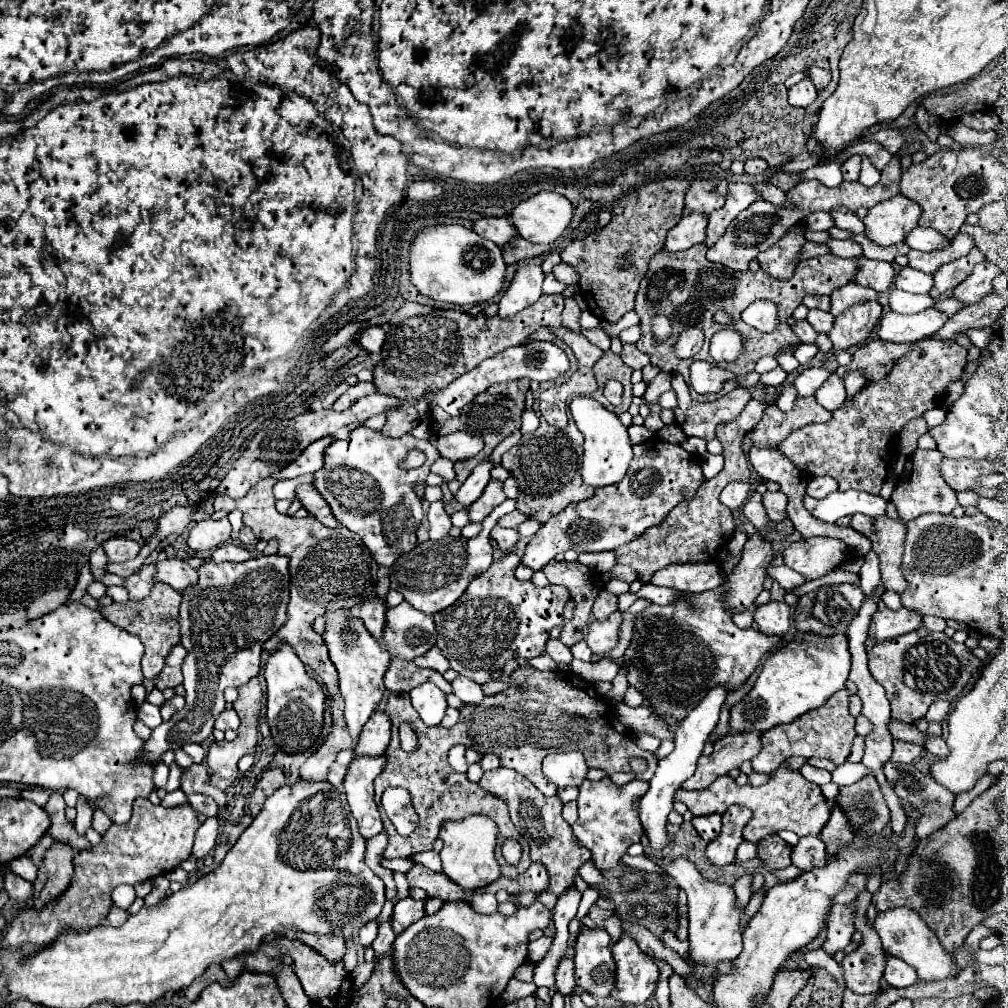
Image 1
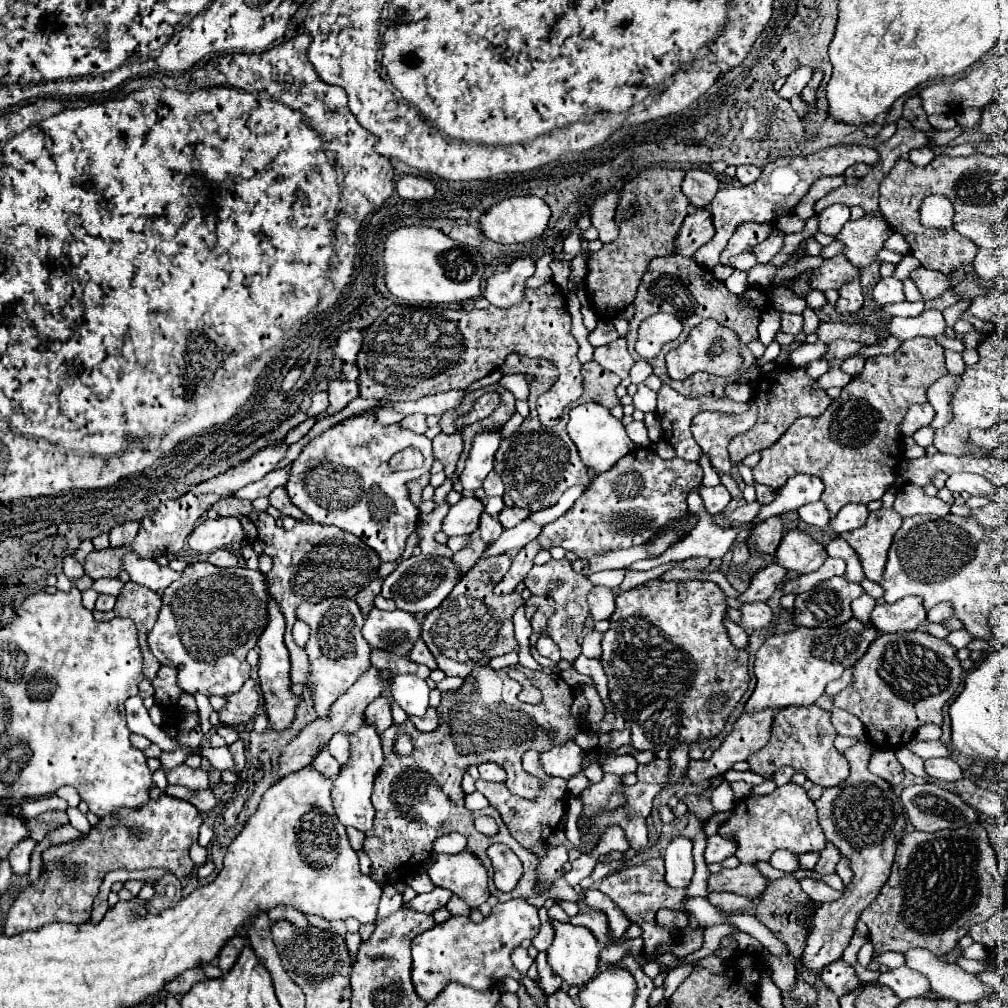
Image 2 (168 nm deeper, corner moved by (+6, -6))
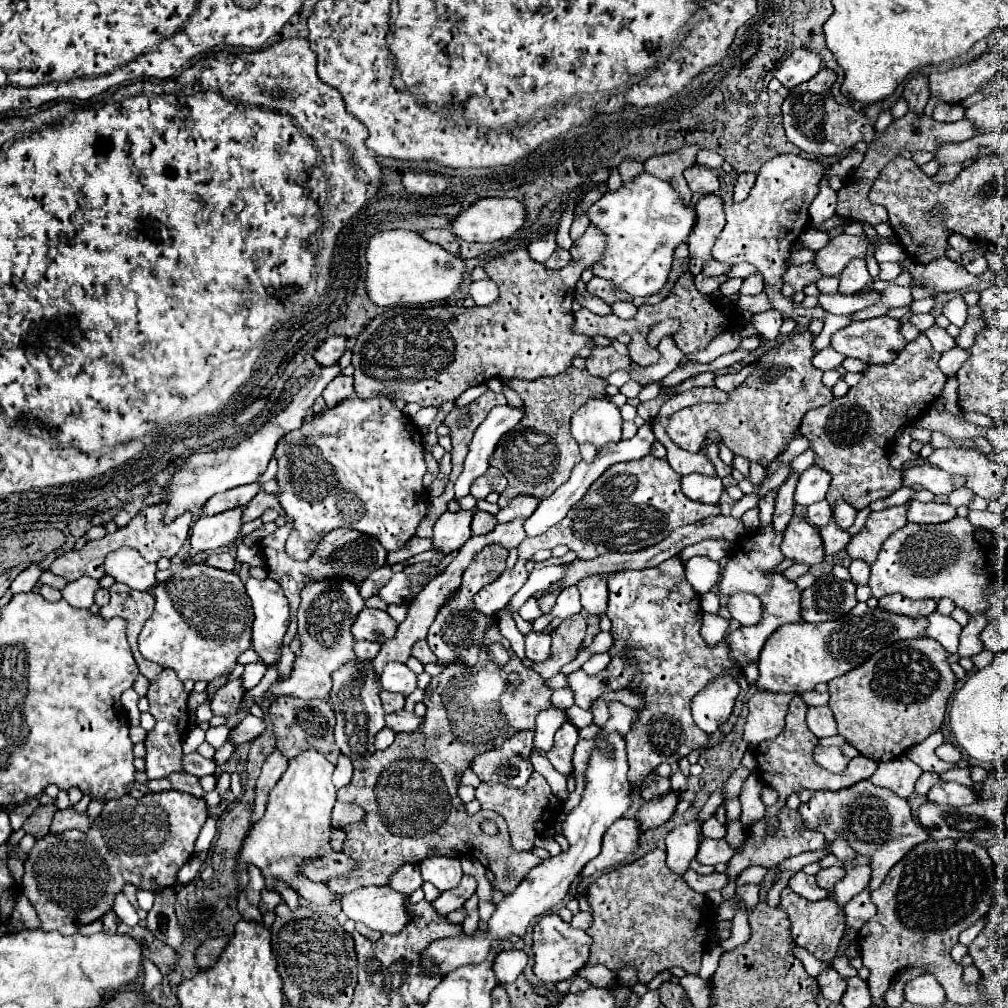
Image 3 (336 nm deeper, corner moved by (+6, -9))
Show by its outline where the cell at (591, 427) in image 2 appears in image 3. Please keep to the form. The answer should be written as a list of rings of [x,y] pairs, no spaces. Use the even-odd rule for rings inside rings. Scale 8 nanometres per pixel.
[[[594,398],[572,416],[570,430],[578,444],[588,442],[596,450],[602,450],[604,446],[622,440],[622,416],[608,398]]]

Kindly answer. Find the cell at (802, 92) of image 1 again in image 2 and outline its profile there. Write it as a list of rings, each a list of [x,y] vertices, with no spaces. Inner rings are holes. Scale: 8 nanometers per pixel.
[[[798,67],[798,69],[794,69],[788,77],[786,77],[786,83],[782,85],[782,89],[780,89],[780,97],[784,97],[784,99],[790,99],[790,97],[794,97],[794,95],[800,95],[802,93],[802,89],[806,87],[806,83],[810,81],[810,77],[812,77],[812,69],[810,67]]]

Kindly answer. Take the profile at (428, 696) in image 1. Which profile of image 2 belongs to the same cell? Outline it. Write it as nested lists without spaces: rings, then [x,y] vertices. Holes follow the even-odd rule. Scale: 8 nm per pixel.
[[[410,673],[406,675],[394,675],[390,679],[390,693],[394,701],[408,713],[416,717],[424,717],[428,709],[428,693],[430,687],[424,679],[414,677]]]

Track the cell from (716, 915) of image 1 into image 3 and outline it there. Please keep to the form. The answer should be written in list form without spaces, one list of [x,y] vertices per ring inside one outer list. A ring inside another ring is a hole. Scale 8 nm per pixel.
[[[694,820],[690,824],[674,828],[666,836],[666,866],[678,874],[684,876],[690,860],[698,852],[698,832],[700,832],[702,820]]]

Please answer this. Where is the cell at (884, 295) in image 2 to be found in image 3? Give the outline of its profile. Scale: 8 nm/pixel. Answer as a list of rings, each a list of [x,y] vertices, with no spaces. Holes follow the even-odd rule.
[[[866,290],[866,292],[854,294],[854,296],[820,294],[818,306],[822,306],[830,314],[852,314],[856,310],[864,310],[864,308],[878,304],[880,298],[882,298],[882,292],[878,292],[878,290]]]

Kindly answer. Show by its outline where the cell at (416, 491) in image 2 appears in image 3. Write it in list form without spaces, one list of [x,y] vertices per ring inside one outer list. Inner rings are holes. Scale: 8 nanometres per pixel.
[[[426,452],[426,464],[428,464],[428,472],[424,476],[424,486],[428,488],[434,482],[434,478],[438,476],[438,462],[432,458],[430,452]]]

